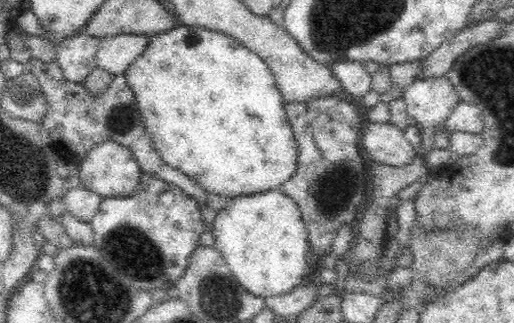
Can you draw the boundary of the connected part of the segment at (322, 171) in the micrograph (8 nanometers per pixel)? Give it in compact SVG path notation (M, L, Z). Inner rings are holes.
M325 97L324 99L313 99L308 103L297 103L288 107L285 105L284 109L296 143L297 164L293 176L285 180L279 190L293 199L299 207L301 219L305 225L307 251L309 251L309 262L313 271L323 262L323 257L332 252L333 239L341 226L352 225L355 229L360 212L370 199L372 172L359 153L363 123L352 102L335 97Z

